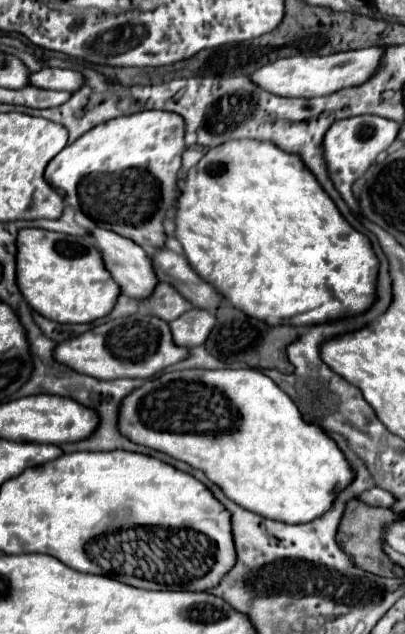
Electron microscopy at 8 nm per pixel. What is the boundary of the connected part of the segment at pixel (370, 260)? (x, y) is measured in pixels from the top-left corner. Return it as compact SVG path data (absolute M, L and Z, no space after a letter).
M238 139L222 143L220 147L210 149L194 167L188 169L186 181L180 189L178 205L176 205L176 231L174 237L180 241L184 255L190 263L190 267L204 279L210 281L210 285L236 309L244 311L250 317L256 317L260 321L266 321L268 325L294 325L294 327L306 327L312 323L324 323L328 319L340 319L348 315L356 315L366 311L374 301L374 289L376 289L376 273L378 273L378 259L370 247L370 241L366 235L352 229L350 223L342 219L330 197L322 191L322 187L316 183L316 177L304 169L304 163L300 163L298 155L288 155L280 151L274 143L262 143L254 139Z

